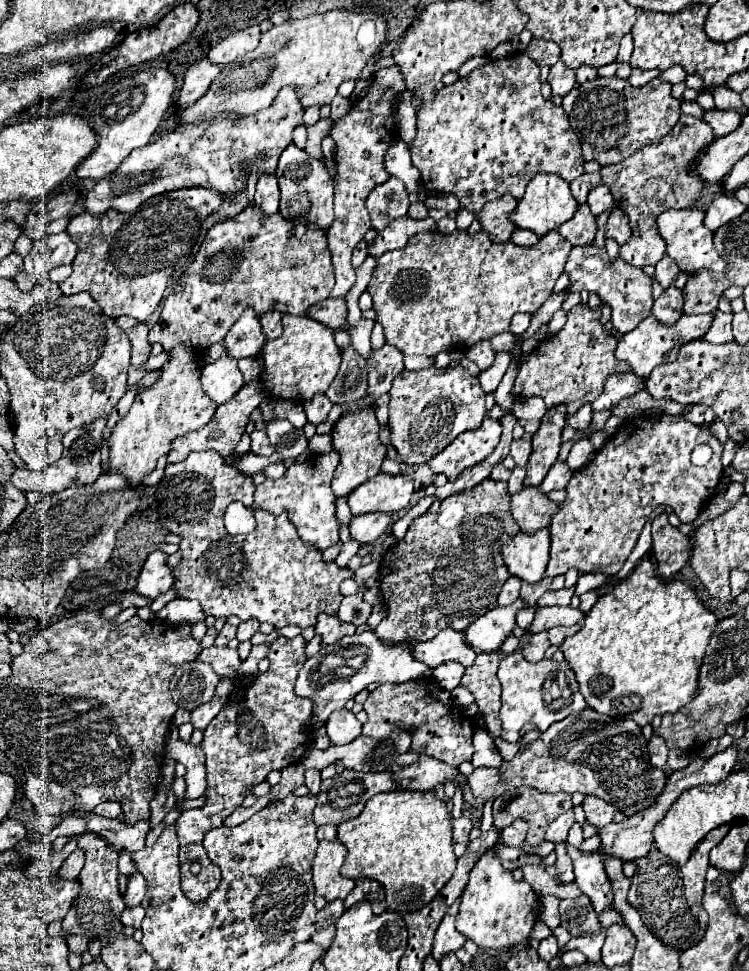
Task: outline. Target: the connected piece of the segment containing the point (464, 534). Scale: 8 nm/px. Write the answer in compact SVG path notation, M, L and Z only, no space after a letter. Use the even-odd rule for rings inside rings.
M487 478L473 490L445 498L439 512L425 512L411 522L407 536L387 550L381 562L381 592L387 616L375 628L375 636L383 644L425 642L435 638L443 628L463 632L473 620L497 606L497 596L509 578L509 572L503 566L501 546L519 532L519 526L509 510L509 500L507 482Z

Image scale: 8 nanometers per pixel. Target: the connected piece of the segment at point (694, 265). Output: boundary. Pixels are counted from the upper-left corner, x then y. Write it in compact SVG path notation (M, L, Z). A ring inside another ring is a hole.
M697 208L665 210L657 218L657 228L659 228L661 238L667 244L667 254L687 274L697 272L701 268L707 268L707 270L713 270L713 272L723 272L725 270L725 262L721 260L721 256L717 254L717 250L713 246L713 232L709 228L705 228L703 218L705 218L705 214L701 210L697 210Z

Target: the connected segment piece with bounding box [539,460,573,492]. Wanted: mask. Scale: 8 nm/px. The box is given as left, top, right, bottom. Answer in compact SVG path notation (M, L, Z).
M555 462L547 474L547 478L543 480L543 484L539 486L543 492L551 492L551 490L557 490L557 488L565 488L569 478L573 476L571 468L567 466L567 462Z

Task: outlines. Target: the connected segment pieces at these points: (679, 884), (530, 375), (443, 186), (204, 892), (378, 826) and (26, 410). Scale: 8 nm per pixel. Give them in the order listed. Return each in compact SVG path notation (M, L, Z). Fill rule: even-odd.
M721 825L711 830L703 842L693 850L689 862L683 866L671 864L665 856L661 856L655 850L649 852L645 858L637 860L637 872L631 878L631 888L629 888L629 904L641 914L643 924L663 944L677 950L685 950L691 948L693 944L699 944L701 936L705 934L707 912L701 904L701 898L703 898L705 872L709 868L709 850L723 840L729 829L729 825Z
M577 304L567 314L567 324L561 332L551 336L547 342L541 342L531 358L521 364L519 376L513 386L513 396L529 398L529 396L541 396L547 404L547 408L553 408L557 404L567 406L567 416L577 412L583 404L593 402L603 392L603 382L613 372L631 372L629 364L615 358L615 346L617 338L605 330L599 322L601 308L591 310L589 306Z
M511 54L501 60L487 60L469 76L459 78L455 84L445 86L441 94L413 88L415 96L423 100L417 112L417 138L411 146L413 164L421 172L425 190L439 194L457 194L461 208L479 212L487 202L503 194L513 194L517 200L523 196L529 180L539 172L553 172L571 182L583 174L583 152L577 134L569 126L563 108L541 96L539 66L527 54Z
M279 636L271 646L271 666L265 674L259 674L249 690L235 706L225 706L219 716L205 728L201 748L207 756L207 804L197 810L185 810L177 820L179 836L179 866L181 866L181 890L191 902L205 900L221 882L221 870L209 860L203 838L209 830L219 828L223 820L243 804L243 798L251 792L249 784L265 782L271 770L283 770L297 762L309 748L309 724L313 702L309 698L295 696L295 680L299 668L305 662L305 640ZM191 862L199 862L199 874L191 874Z
M391 790L385 794L377 794L367 800L365 810L343 824L337 826L337 838L347 848L345 862L341 866L341 874L345 878L371 878L377 880L387 894L387 906L393 912L405 914L411 910L419 910L427 906L437 892L449 882L455 872L457 856L453 854L451 842L451 818L443 800L435 796L433 790L429 792L413 792L413 790Z
M87 292L39 304L39 308L31 308L25 316L19 316L17 324L3 332L1 374L5 376L11 392L15 450L27 470L43 470L57 462L63 452L61 438L71 428L81 428L93 420L105 418L115 408L127 390L129 358L129 338L121 332L121 328L117 328L113 318L101 312Z

